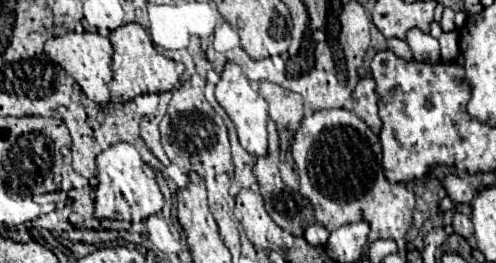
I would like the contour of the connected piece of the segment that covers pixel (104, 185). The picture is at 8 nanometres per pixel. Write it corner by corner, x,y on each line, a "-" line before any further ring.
129,143
113,145
105,153
97,155
99,185
95,189
95,217
143,221
163,209
163,193
159,191
155,179
145,175
143,165
139,151

